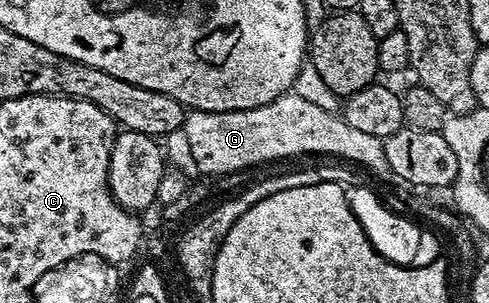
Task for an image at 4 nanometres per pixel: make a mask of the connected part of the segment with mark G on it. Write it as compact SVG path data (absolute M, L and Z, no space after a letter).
M287 92L275 99L274 102L266 103L264 106L252 107L250 110L246 111L206 111L203 108L197 108L197 110L192 111L192 109L184 117L183 130L186 132L187 141L189 141L189 147L191 147L191 153L193 153L193 159L196 163L197 170L201 175L205 174L230 174L256 164L262 164L264 162L272 162L280 158L288 158L290 156L298 156L300 154L322 154L324 158L332 158L328 156L338 156L340 160L355 164L362 164L367 166L368 169L385 175L388 172L388 163L386 162L386 154L384 148L384 140L376 135L363 133L362 130L357 130L354 126L350 126L346 123L341 115L337 113L332 113L330 111L324 111L322 108L316 106L314 102L309 102L305 98L300 98L300 96L294 94L293 92Z

